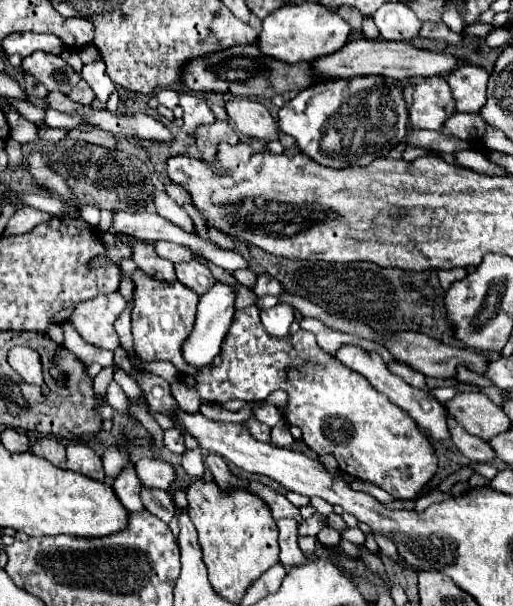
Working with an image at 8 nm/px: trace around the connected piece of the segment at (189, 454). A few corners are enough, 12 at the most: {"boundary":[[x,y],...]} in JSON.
{"boundary":[[200,447],[184,452],[181,466],[202,478],[205,465]]}

